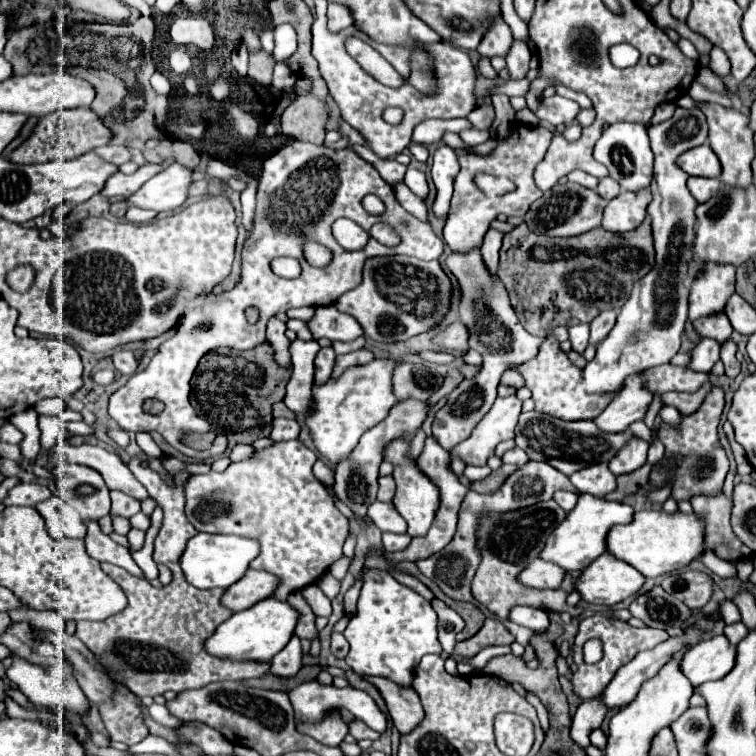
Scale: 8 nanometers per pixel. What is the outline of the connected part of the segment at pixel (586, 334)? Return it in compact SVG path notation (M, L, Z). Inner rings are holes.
M576 324L570 328L570 342L572 342L572 350L576 352L584 352L584 348L588 346L588 338L590 338L590 326L588 324Z

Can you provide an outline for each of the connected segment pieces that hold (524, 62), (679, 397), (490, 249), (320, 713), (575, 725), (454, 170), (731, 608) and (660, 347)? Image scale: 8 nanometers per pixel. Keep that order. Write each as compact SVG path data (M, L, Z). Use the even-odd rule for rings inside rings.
M514 40L510 46L510 52L506 54L506 62L508 62L508 70L510 70L510 78L518 80L524 78L524 74L528 72L528 62L530 62L530 50L526 46L524 40Z
M704 382L696 392L666 392L666 394L662 394L662 402L676 404L676 408L682 414L692 414L702 404L702 398L708 392L710 392L710 384Z
M490 228L490 230L486 232L484 242L482 242L482 248L480 248L482 258L484 258L484 262L486 262L486 266L488 266L488 270L490 270L492 274L496 274L496 266L498 266L498 250L500 250L500 244L502 244L502 236L504 236L502 232Z
M310 680L310 682L302 682L300 686L296 686L294 690L290 690L288 694L290 704L294 708L294 718L298 724L318 724L326 718L326 714L334 712L334 710L348 710L356 720L362 720L364 724L368 724L372 730L376 732L384 732L388 726L388 718L384 716L384 712L376 706L376 702L372 700L370 694L366 694L364 690L346 686L346 688L336 688L334 684L320 684L318 680Z
M592 698L586 700L578 706L578 712L572 718L572 726L570 726L570 738L578 744L578 746L588 746L588 736L592 730L600 728L604 714L608 712L608 708L600 702L600 698Z
M440 146L434 152L432 162L432 180L436 186L436 198L432 204L432 214L438 220L446 220L450 210L450 198L452 198L452 184L458 174L458 160L450 146Z
M730 600L720 602L718 612L722 614L722 618L724 618L724 622L726 622L726 624L730 624L730 622L738 622L738 620L740 620L740 612L738 612L736 604L734 604L734 602L730 602Z
M676 108L674 116L666 122L648 128L648 136L654 152L654 180L650 184L652 202L648 204L648 218L652 220L652 236L656 250L654 268L634 282L632 294L620 308L616 326L610 330L606 340L596 348L596 356L584 368L584 390L586 392L618 392L622 382L632 372L652 368L670 362L680 350L680 334L688 318L688 266L692 262L694 248L694 222L698 202L686 188L688 174L680 170L678 156L694 146L706 142L708 126L706 116L700 110Z

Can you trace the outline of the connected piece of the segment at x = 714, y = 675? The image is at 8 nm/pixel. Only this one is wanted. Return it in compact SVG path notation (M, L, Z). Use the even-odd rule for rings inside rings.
M720 634L692 646L682 658L682 672L692 686L698 686L708 680L724 678L732 670L734 658L736 646L730 644L724 634Z

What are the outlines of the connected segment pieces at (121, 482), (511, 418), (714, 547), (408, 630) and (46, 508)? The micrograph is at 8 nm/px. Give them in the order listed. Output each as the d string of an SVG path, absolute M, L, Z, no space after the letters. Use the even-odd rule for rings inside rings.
M94 444L70 446L70 448L66 448L66 458L68 458L68 462L84 464L84 466L98 470L110 490L124 492L124 494L136 498L138 502L148 498L146 488L134 478L134 474L120 460L120 456L102 446L94 446Z
M516 396L496 398L494 406L478 422L470 438L452 448L450 456L460 458L464 464L486 466L488 458L494 454L494 448L502 440L512 440L518 424L522 402Z
M696 496L690 500L694 512L704 522L704 542L722 560L740 560L750 556L750 548L744 546L730 528L732 502L720 496Z
M366 568L358 610L344 630L350 642L346 664L360 676L382 676L400 688L412 688L414 670L426 654L440 654L438 616L428 600L398 584L386 570Z
M52 496L46 502L40 502L36 510L42 514L46 528L52 538L86 538L86 524L80 514L58 496Z

